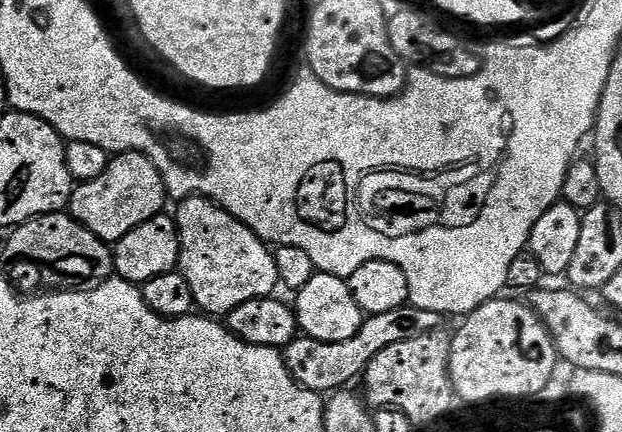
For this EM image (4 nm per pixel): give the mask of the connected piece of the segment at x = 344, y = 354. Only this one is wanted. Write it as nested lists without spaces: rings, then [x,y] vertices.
[[[408,304],[389,312],[366,315],[357,336],[349,336],[349,340],[330,342],[297,336],[288,346],[282,347],[281,353],[297,384],[315,394],[327,396],[336,390],[350,387],[354,378],[355,381],[362,379],[363,371],[373,360],[373,356],[377,356],[377,352],[385,352],[385,348],[390,348],[392,344],[401,344],[401,340],[425,336],[425,332],[438,330],[440,326],[441,316],[437,312]]]

